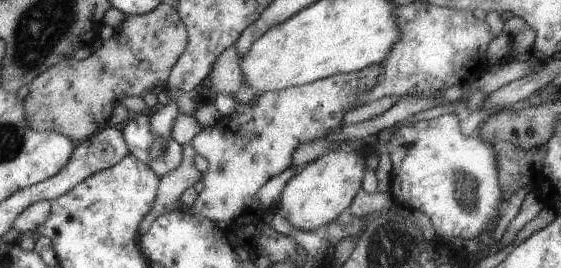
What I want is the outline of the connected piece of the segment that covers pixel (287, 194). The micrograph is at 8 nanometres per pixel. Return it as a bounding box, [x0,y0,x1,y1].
[277,147,367,231]

